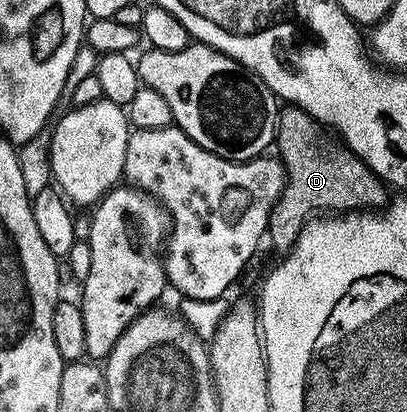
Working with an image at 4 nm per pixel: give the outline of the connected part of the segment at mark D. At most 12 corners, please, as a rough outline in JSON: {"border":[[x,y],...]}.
{"border":[[300,107],[279,110],[286,187],[268,243],[289,252],[319,213],[387,206],[387,184],[349,150],[325,155]]}

